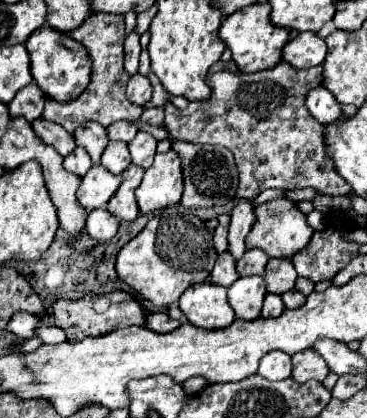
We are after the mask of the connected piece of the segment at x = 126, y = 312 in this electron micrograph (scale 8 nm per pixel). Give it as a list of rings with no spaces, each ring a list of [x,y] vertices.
[[[112,291],[106,295],[94,295],[94,293],[86,293],[80,303],[66,299],[66,297],[58,297],[52,307],[50,313],[54,317],[54,323],[66,331],[68,341],[80,341],[88,335],[106,335],[110,331],[128,327],[128,325],[144,325],[144,315],[146,311],[140,307],[140,303],[124,293],[124,291]]]

